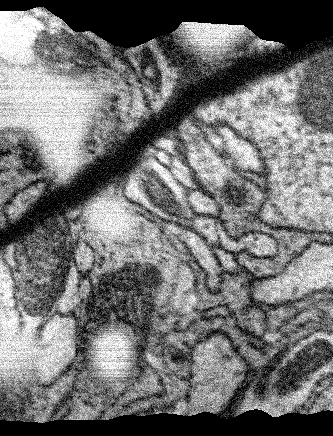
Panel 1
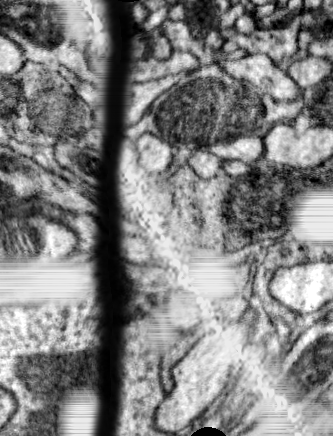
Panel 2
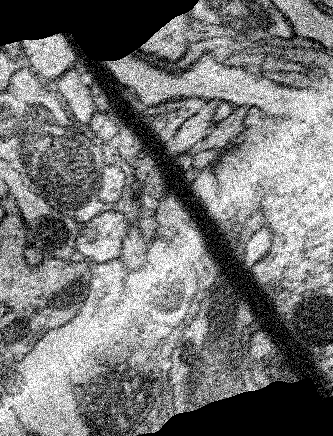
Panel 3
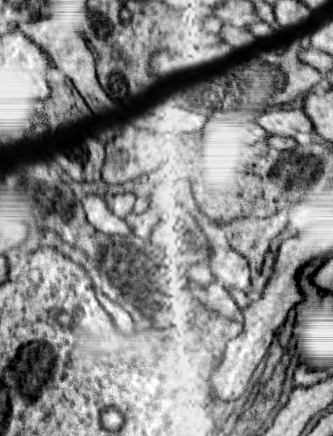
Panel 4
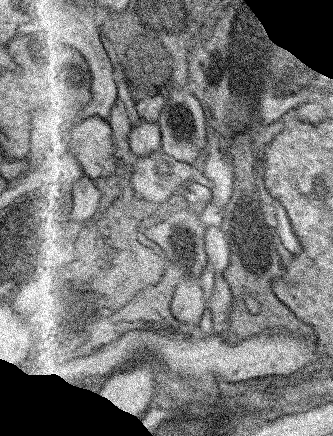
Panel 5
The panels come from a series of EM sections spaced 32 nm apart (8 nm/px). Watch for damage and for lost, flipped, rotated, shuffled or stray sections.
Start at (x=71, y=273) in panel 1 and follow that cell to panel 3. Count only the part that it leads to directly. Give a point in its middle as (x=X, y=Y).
(x=78, y=98)

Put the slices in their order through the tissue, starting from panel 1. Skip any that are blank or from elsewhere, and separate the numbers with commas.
1, 2, 5, 4, 3

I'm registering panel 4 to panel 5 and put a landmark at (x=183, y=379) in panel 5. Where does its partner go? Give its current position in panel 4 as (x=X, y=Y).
(x=290, y=309)

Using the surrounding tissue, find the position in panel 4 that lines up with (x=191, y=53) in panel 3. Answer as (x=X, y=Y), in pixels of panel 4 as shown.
(x=318, y=288)

